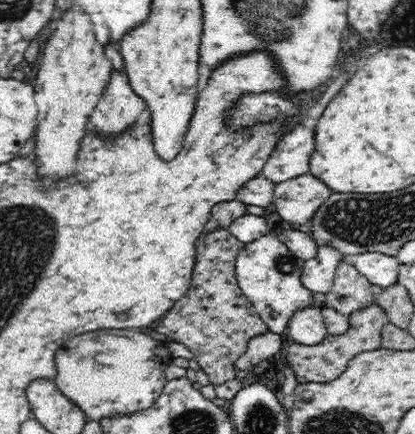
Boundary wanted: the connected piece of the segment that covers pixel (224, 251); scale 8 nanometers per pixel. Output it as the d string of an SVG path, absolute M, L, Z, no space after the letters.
M218 228L210 234L200 235L196 241L196 262L188 293L181 300L178 300L170 310L166 311L164 318L160 318L151 327L157 333L166 335L167 341L174 340L188 347L212 384L219 385L226 382L226 380L232 380L236 376L234 360L238 360L240 356L243 356L250 339L269 332L267 325L261 320L254 305L246 299L237 284L235 261L244 245L243 242L240 242L230 233L229 229Z

